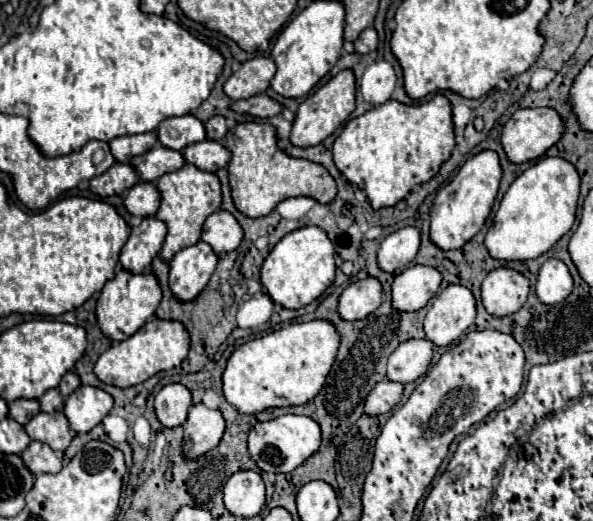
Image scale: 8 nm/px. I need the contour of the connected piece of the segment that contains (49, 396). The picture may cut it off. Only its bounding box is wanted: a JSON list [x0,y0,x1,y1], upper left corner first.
[38,389,64,413]

